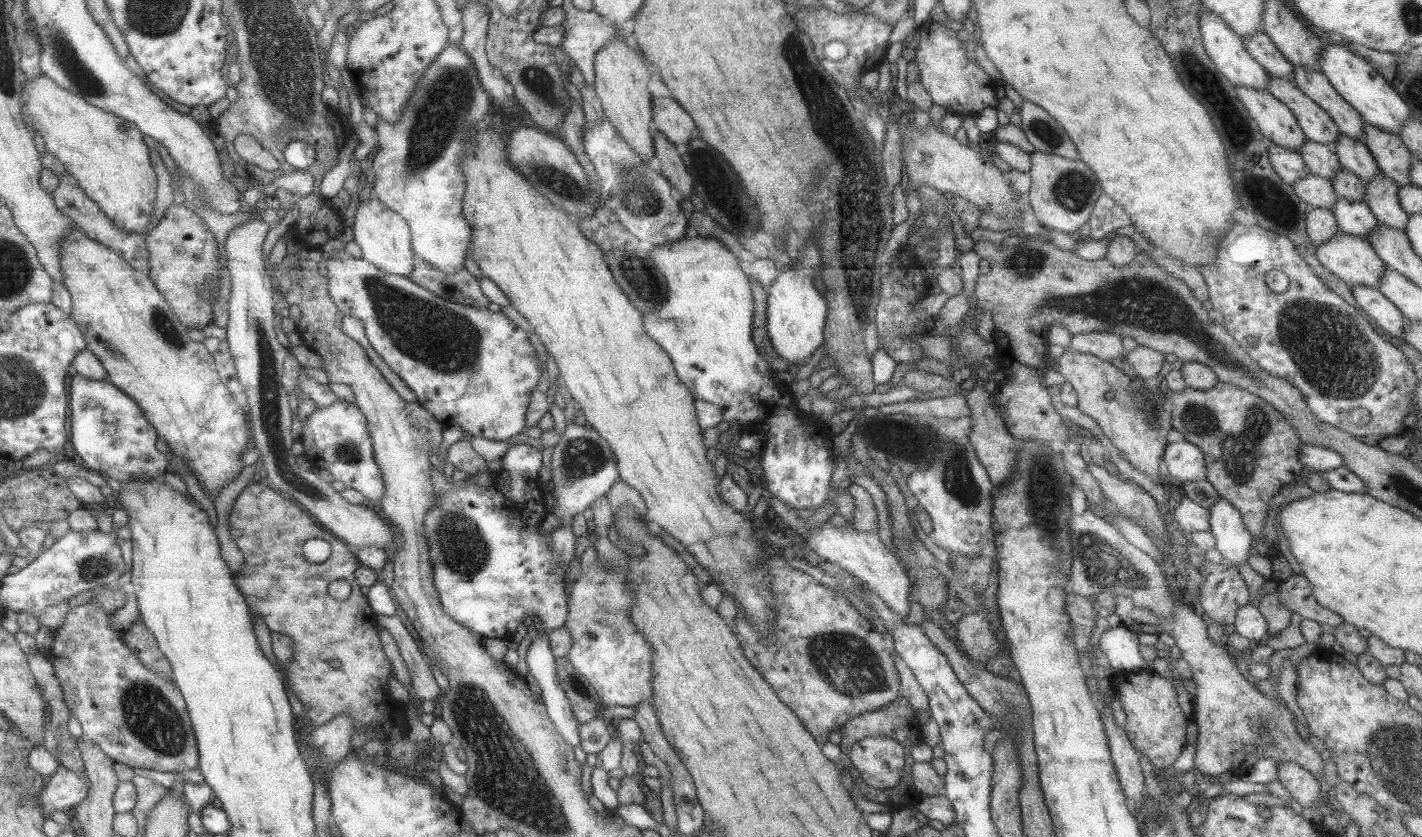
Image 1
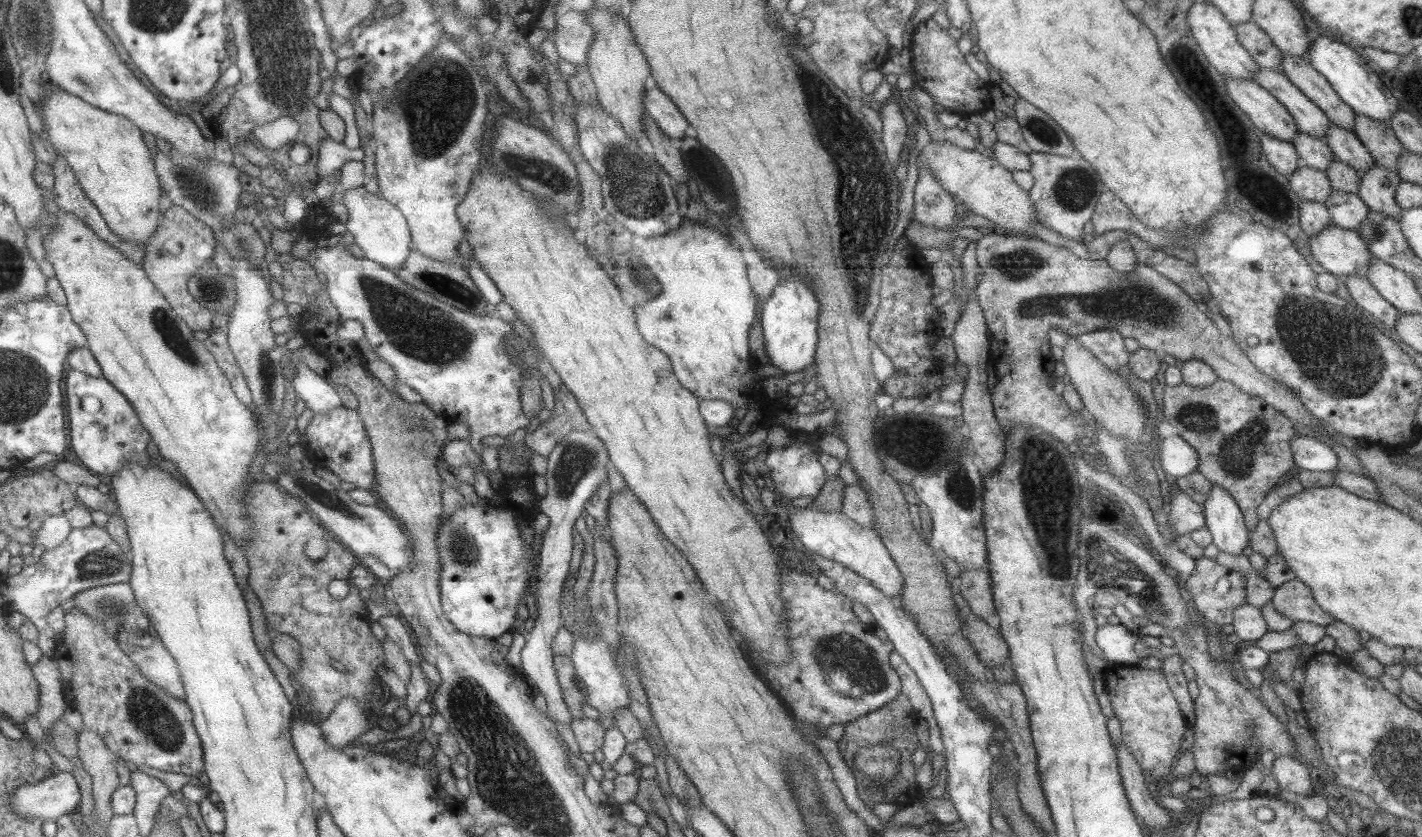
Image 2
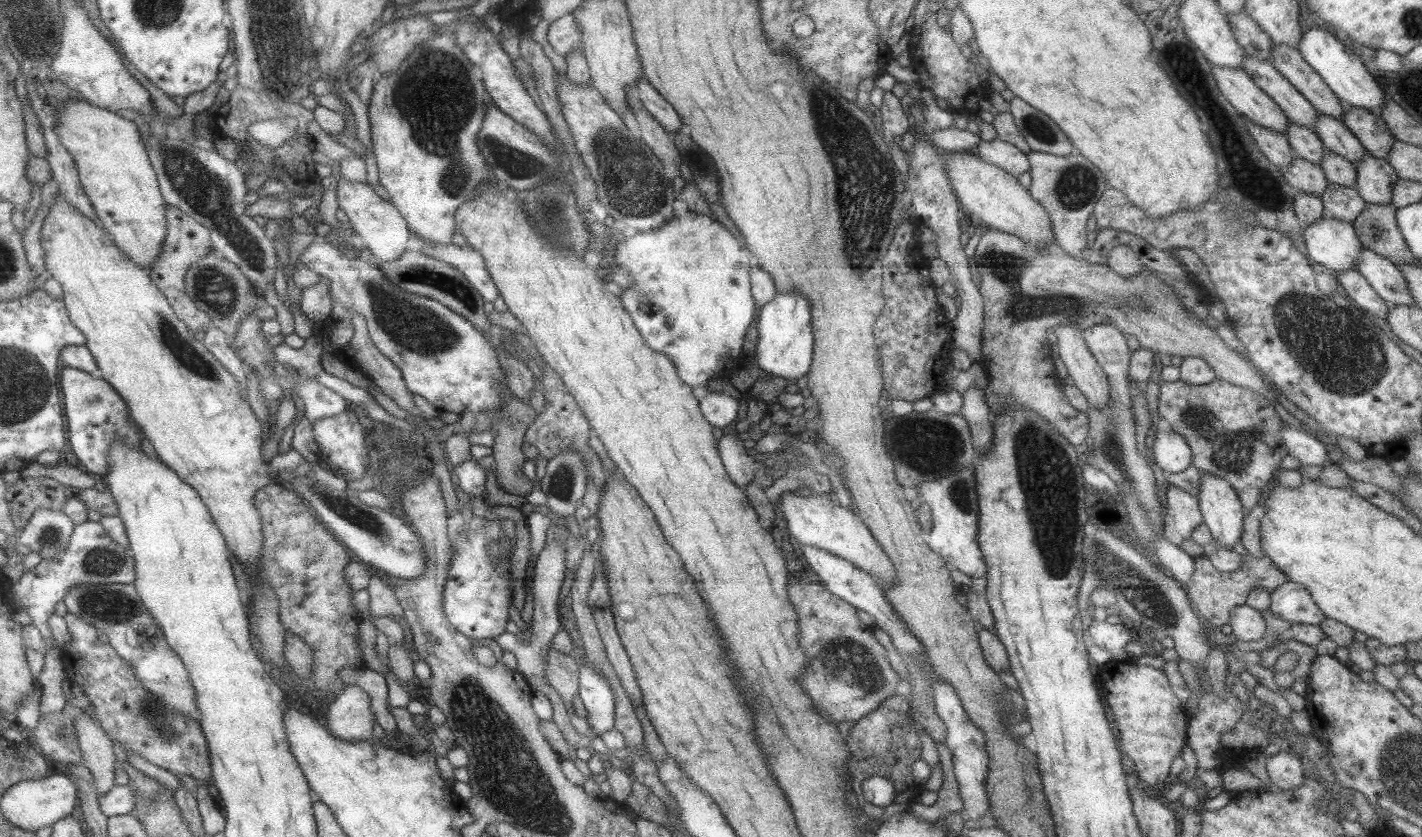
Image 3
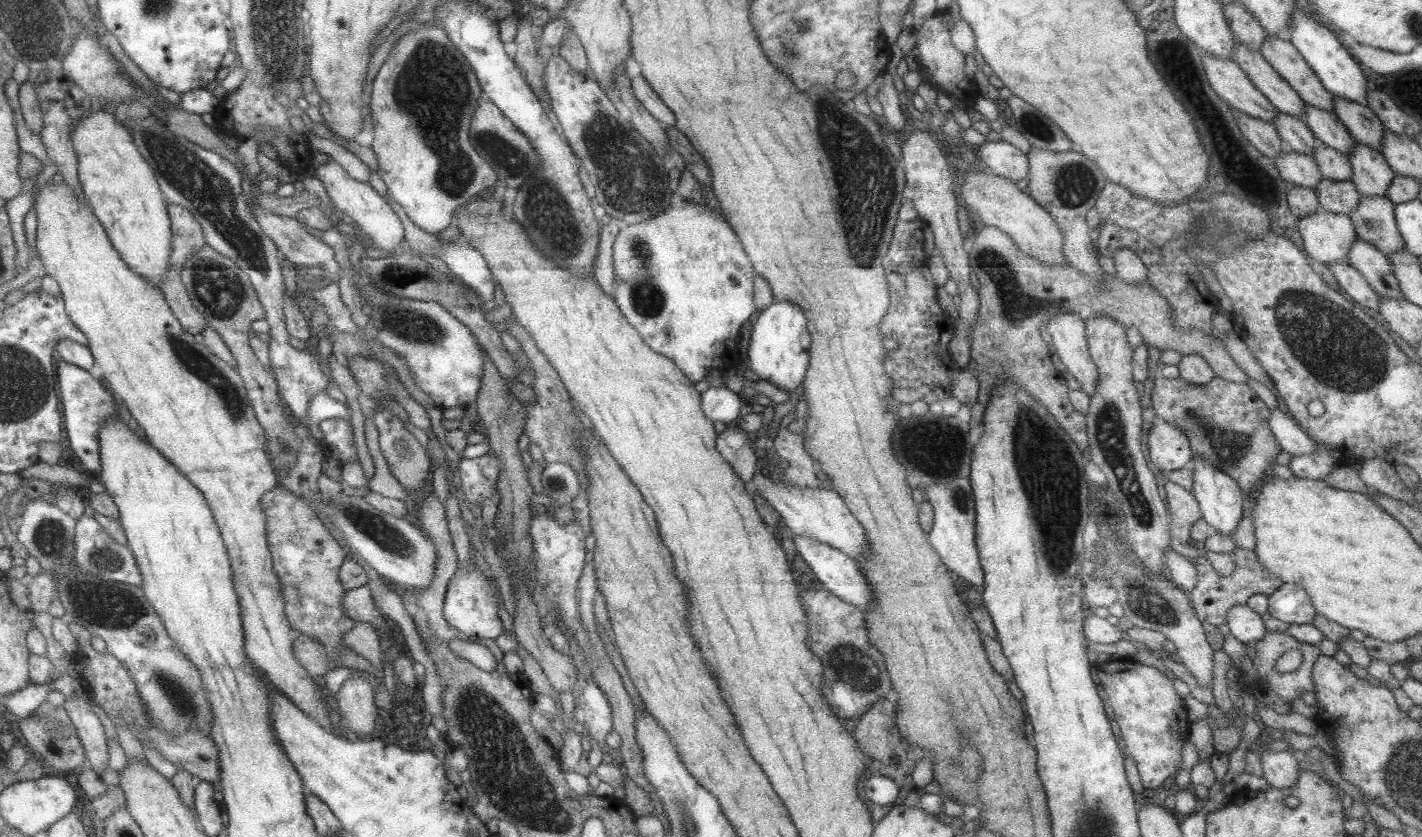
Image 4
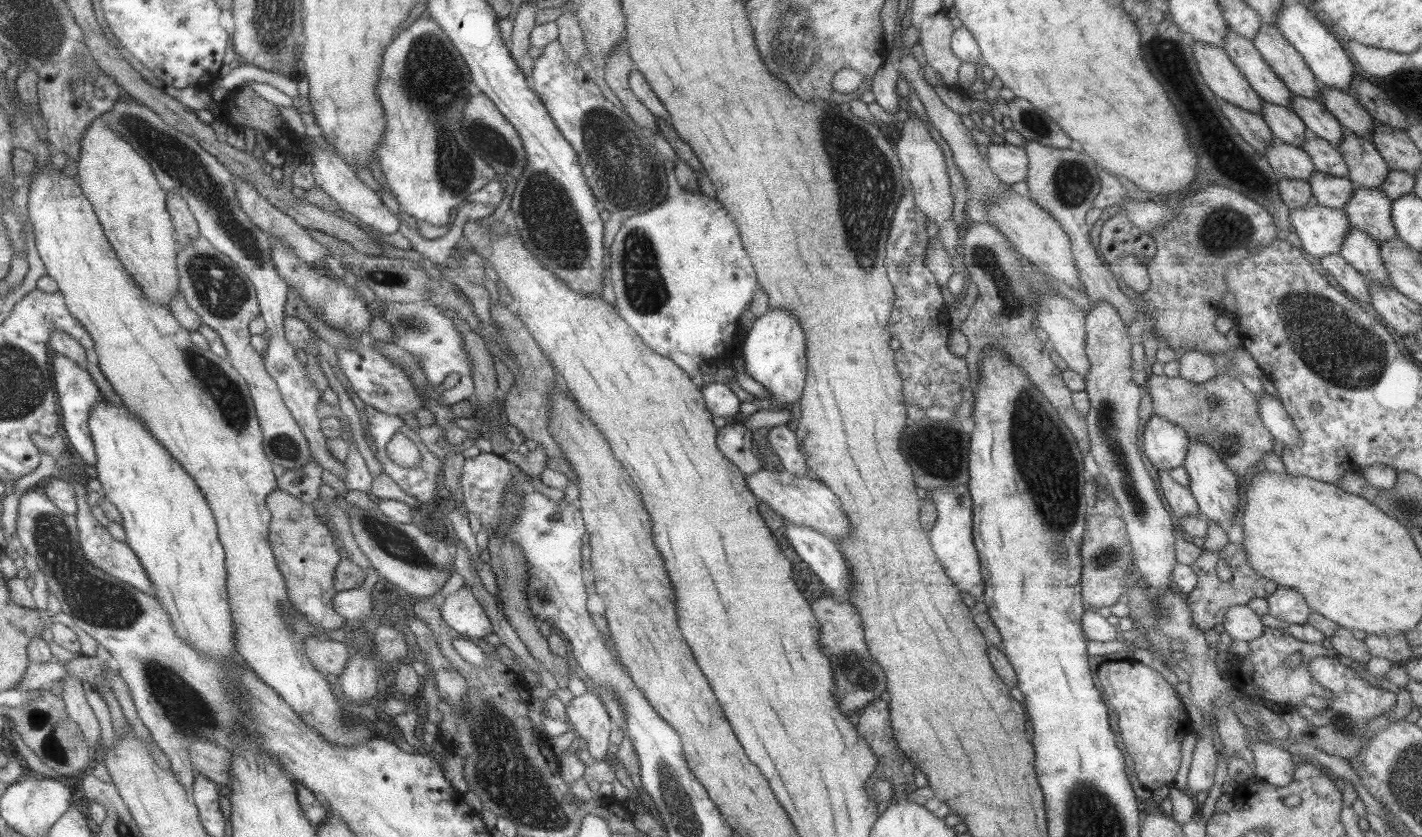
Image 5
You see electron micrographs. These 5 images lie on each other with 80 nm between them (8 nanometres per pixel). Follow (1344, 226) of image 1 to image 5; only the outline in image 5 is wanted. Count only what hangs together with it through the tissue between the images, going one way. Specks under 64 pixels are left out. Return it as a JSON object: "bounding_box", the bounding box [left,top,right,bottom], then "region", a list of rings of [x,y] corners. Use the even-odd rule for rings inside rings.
{"bounding_box":[1308,171,1358,210],"region":[[[1313,171],[1312,175],[1309,175],[1308,183],[1313,202],[1341,210],[1353,190],[1358,188],[1358,184],[1349,180],[1347,176],[1338,177],[1319,171]]]}

